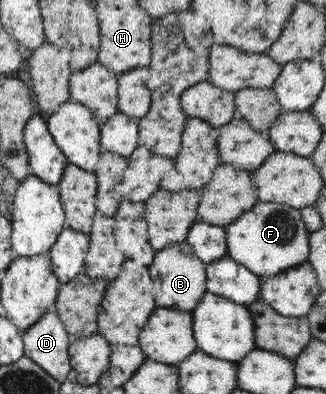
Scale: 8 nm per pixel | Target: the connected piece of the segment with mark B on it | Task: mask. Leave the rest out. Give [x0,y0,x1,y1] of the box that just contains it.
[149,243,207,312]

